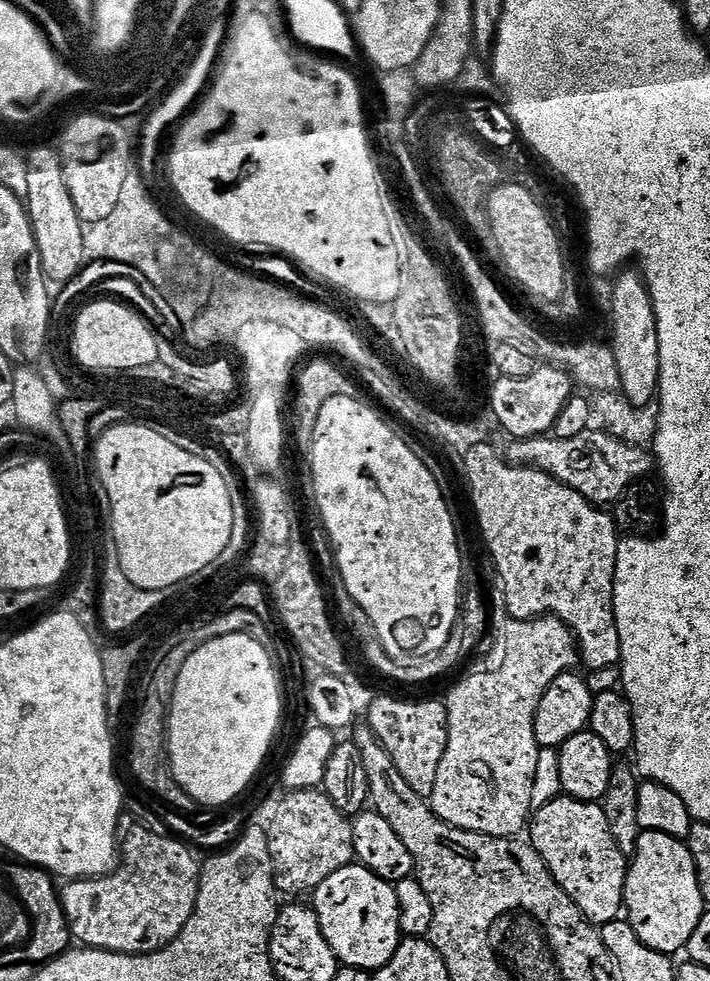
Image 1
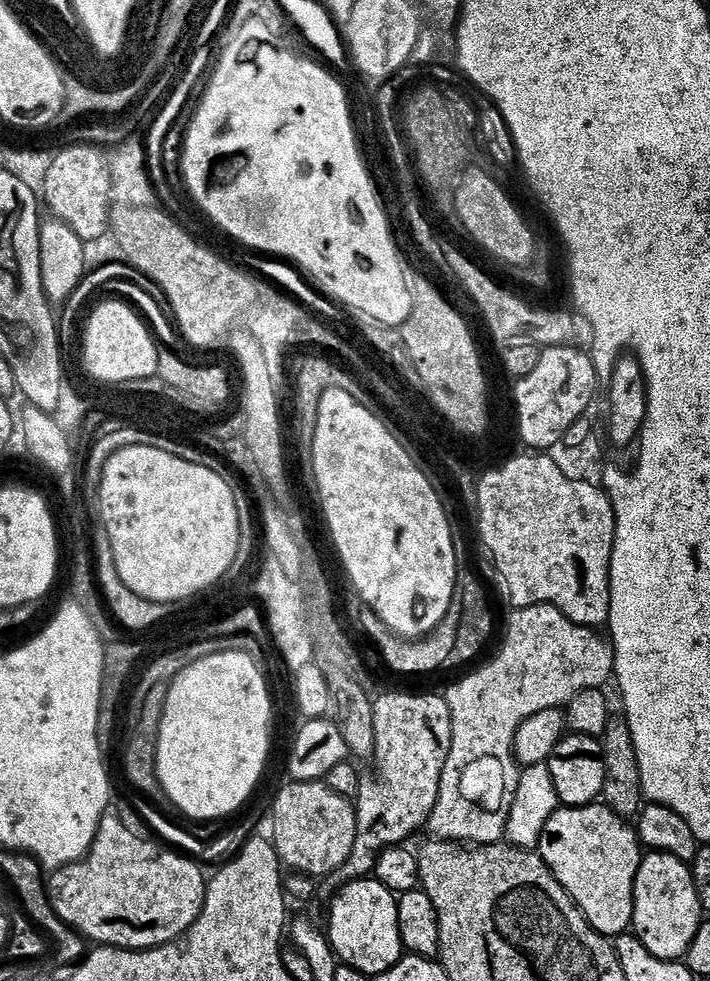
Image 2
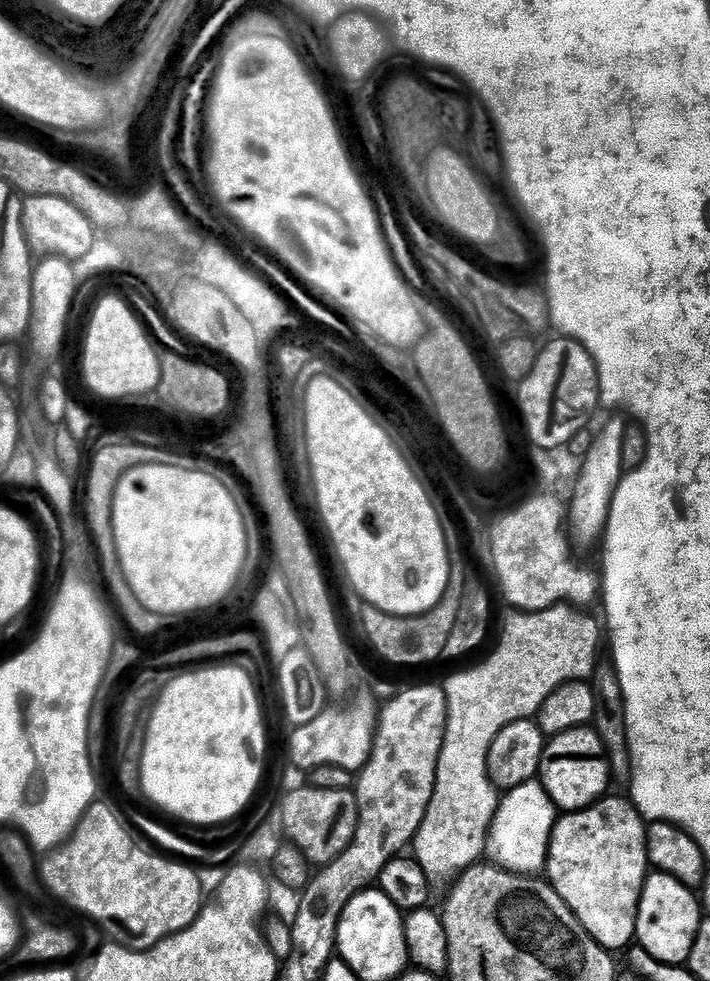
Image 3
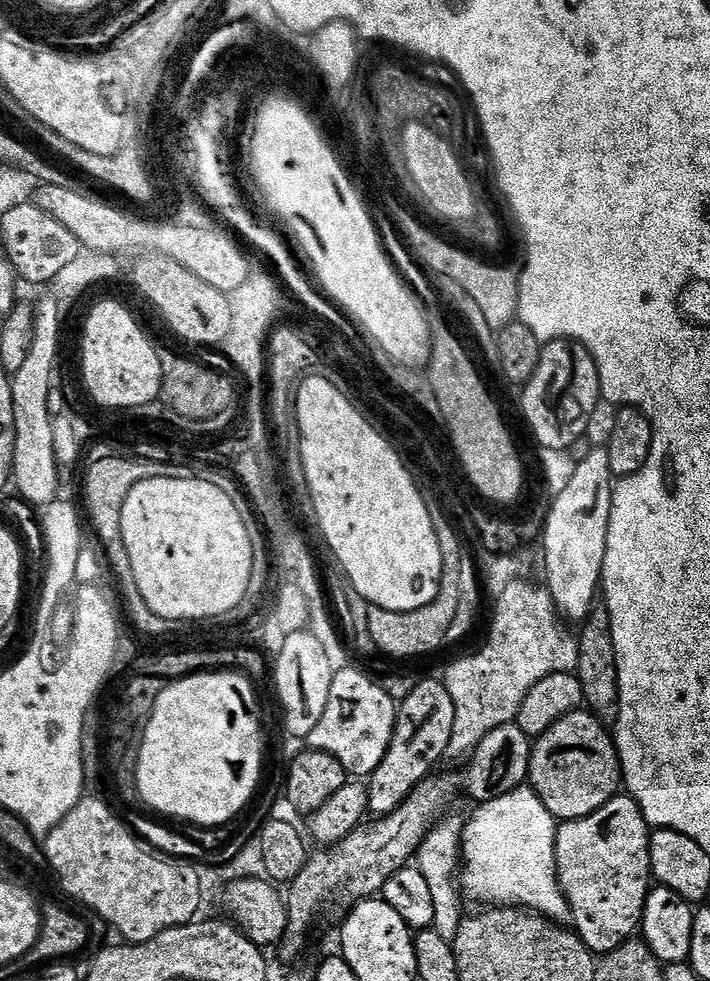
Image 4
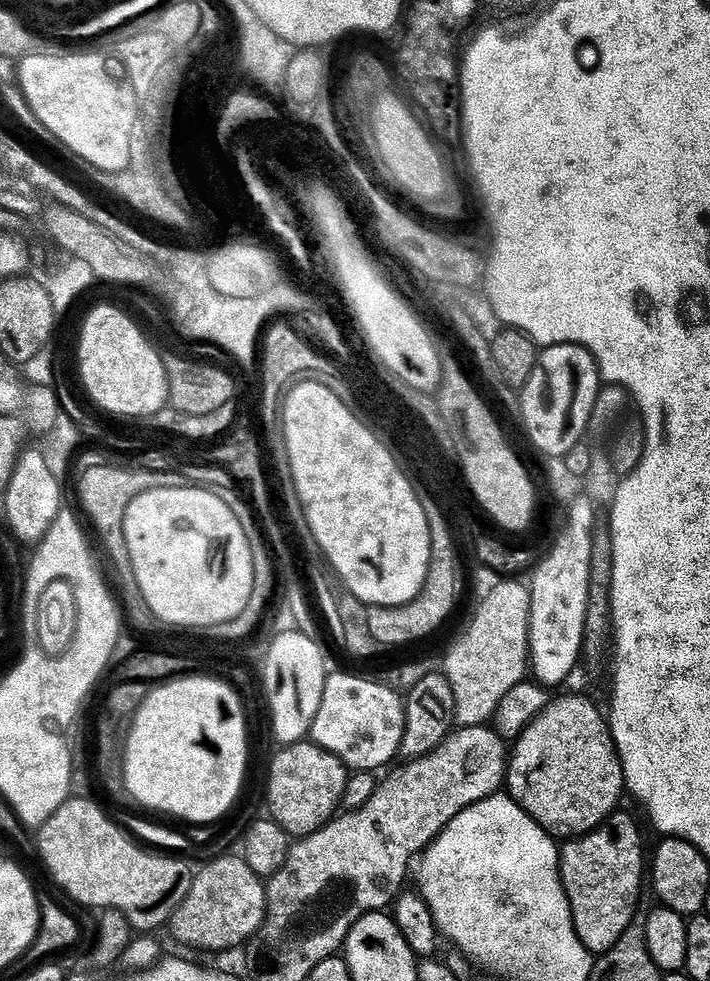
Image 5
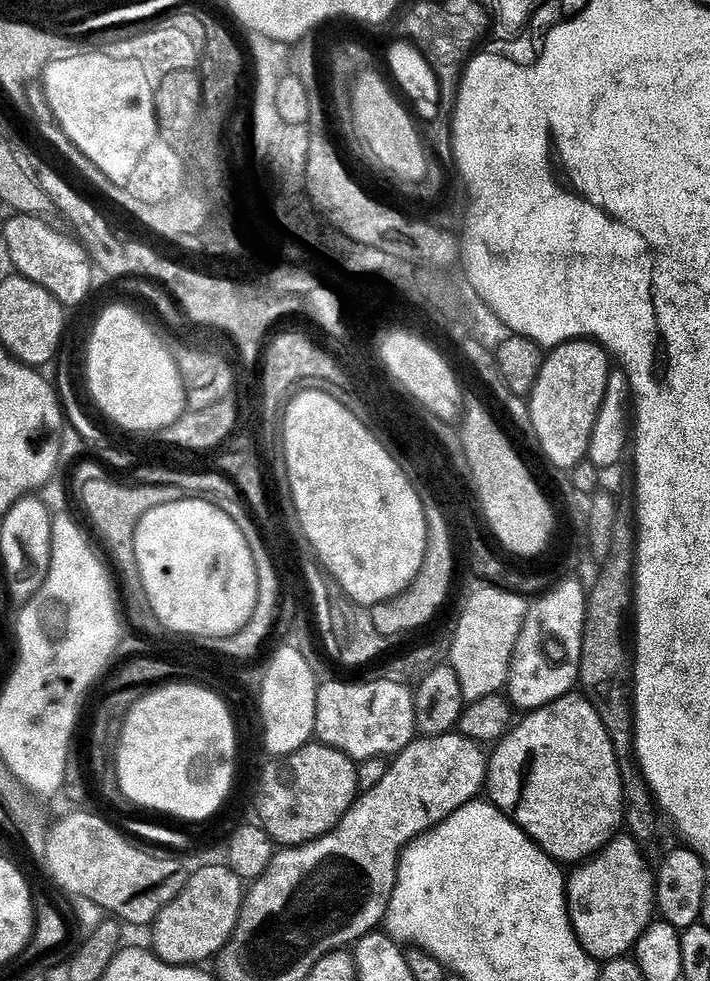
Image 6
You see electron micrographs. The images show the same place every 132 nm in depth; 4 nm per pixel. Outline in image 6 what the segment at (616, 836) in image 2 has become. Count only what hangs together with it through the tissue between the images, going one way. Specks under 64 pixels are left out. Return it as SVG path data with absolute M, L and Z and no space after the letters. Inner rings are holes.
M617 835L602 854L579 865L573 871L576 873L573 876L571 873L567 877L568 916L572 920L572 928L576 931L577 938L580 939L580 945L597 962L627 957L635 949L644 932L654 923L654 917L657 915L658 903L654 868L648 865L648 860L640 853L639 846L641 847L631 835Z

